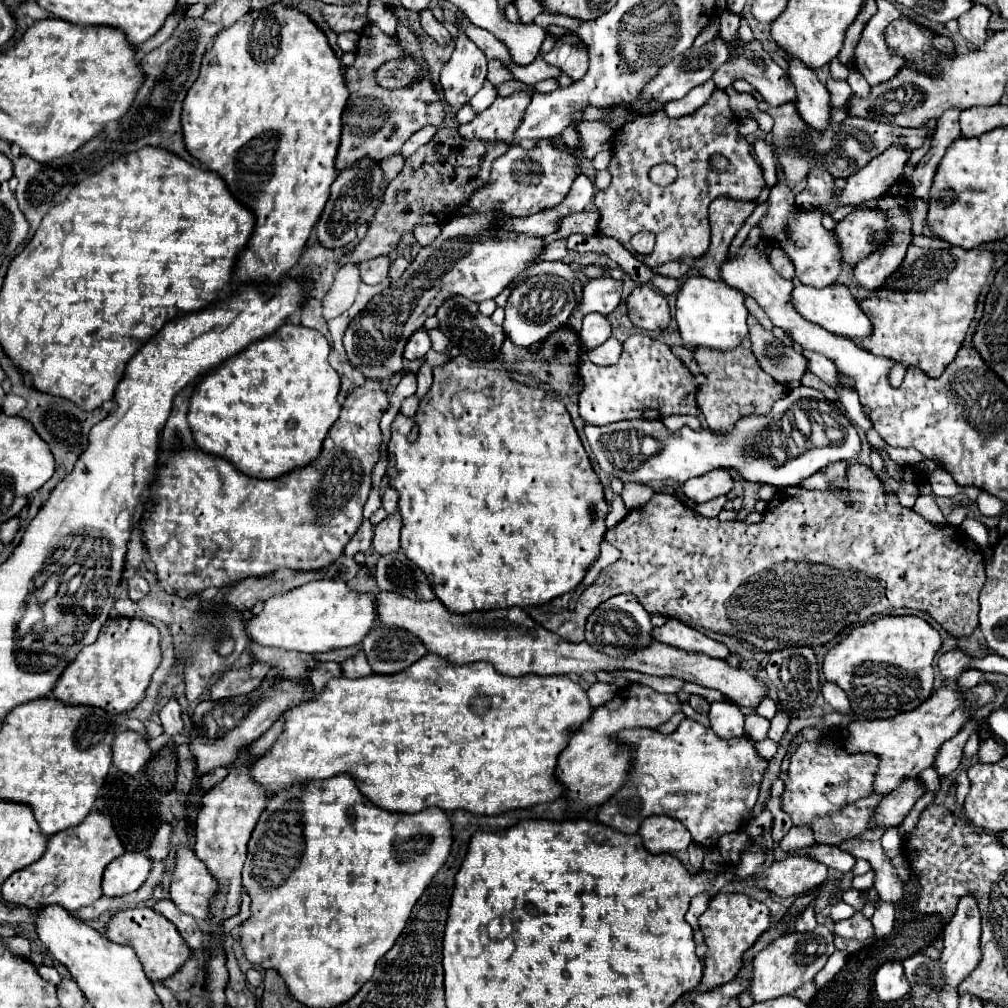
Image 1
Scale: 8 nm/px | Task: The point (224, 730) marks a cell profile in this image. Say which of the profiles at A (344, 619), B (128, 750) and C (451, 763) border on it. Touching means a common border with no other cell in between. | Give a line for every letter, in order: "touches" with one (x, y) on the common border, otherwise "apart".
A: touches (281, 648)
B: apart
C: touches (293, 704)

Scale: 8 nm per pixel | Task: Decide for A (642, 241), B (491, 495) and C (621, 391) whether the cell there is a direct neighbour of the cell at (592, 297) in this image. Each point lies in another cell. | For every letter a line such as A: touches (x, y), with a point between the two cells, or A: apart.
A: apart
B: touches (572, 329)
C: apart

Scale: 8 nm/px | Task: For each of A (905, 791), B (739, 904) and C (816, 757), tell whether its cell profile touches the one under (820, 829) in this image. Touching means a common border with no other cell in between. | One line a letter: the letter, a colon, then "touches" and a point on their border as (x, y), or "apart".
A: touches (876, 807)
B: apart
C: touches (842, 808)

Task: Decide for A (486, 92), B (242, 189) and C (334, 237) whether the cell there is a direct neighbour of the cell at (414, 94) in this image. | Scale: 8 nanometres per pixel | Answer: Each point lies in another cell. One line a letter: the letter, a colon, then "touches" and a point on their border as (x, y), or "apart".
A: apart
B: touches (341, 121)
C: touches (359, 160)

